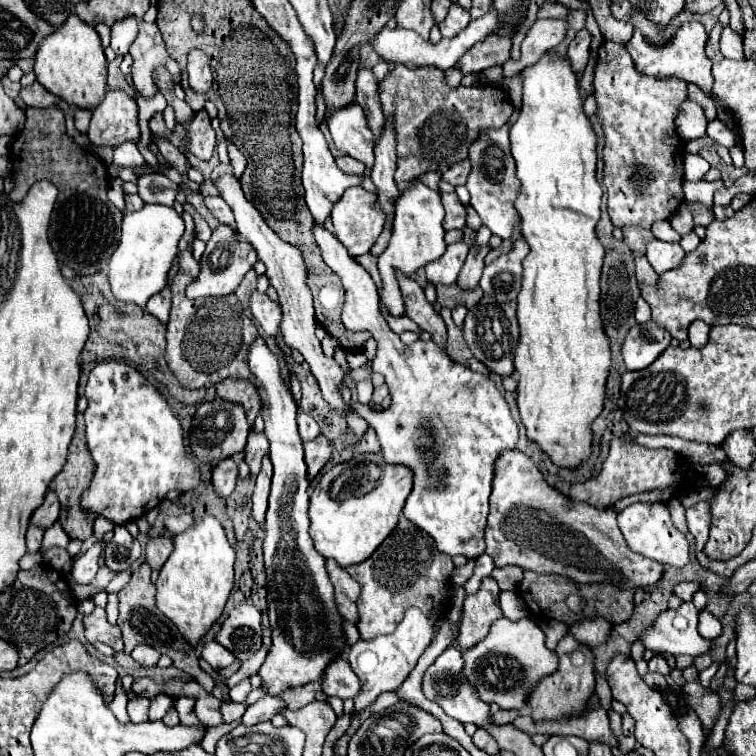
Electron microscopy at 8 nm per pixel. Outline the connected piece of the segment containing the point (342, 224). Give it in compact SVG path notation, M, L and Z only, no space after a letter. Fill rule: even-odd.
M355 186L355 188L347 188L345 194L341 196L341 200L335 202L335 206L331 210L331 220L333 220L333 228L335 228L337 238L347 248L347 252L355 258L355 256L367 254L371 250L371 246L375 244L377 236L383 230L385 212L379 204L377 194L371 194L371 192L363 190L361 186Z

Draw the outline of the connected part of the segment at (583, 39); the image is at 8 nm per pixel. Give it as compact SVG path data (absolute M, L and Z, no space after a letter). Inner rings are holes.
M583 28L575 34L575 38L571 40L569 48L567 48L567 60L571 64L571 68L575 70L577 78L581 78L587 60L589 60L589 44L591 44L591 34Z

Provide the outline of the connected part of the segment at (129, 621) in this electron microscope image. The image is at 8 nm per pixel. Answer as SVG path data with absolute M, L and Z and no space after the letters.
M143 562L137 570L133 570L131 580L127 582L127 586L119 592L119 620L117 626L123 632L123 642L125 642L125 654L131 654L131 650L137 644L149 644L153 648L157 648L161 654L167 654L169 658L173 658L173 666L195 676L197 682L207 690L207 694L213 694L215 682L213 678L199 668L199 658L195 654L195 650L191 646L187 646L187 642L183 642L179 630L175 624L171 624L171 620L161 614L155 606L155 584L151 582L151 566L147 562Z

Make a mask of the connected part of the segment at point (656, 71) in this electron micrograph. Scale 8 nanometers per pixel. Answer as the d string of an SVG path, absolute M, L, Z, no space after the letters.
M685 22L675 32L675 38L669 44L661 46L661 48L655 48L649 42L645 42L645 38L639 34L639 30L635 30L631 40L627 42L627 52L631 54L631 58L635 62L635 68L641 74L647 74L647 76L653 76L653 78L683 78L685 82L695 82L715 102L715 106L717 106L717 120L721 120L735 134L735 146L741 146L741 134L739 134L735 118L731 116L731 112L723 104L717 102L717 98L713 94L711 62L705 56L705 44L707 44L707 32L705 32L703 24L699 24L699 22Z

